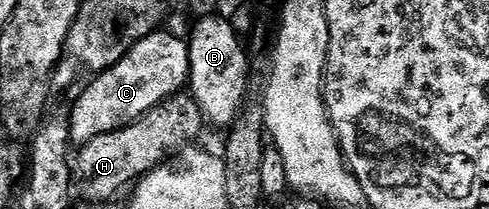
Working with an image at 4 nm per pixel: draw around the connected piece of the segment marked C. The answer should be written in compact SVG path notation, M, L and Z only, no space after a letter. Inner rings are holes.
M154 32L132 43L109 70L102 70L89 87L82 89L72 103L70 136L80 144L107 132L138 122L151 108L173 94L180 94L189 81L189 43L184 37Z

